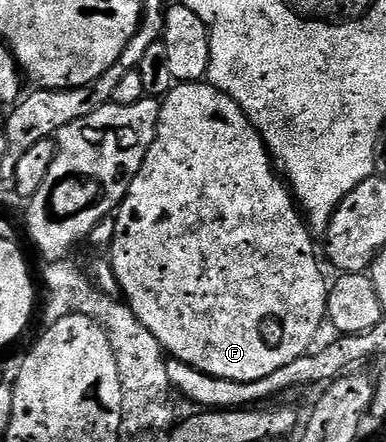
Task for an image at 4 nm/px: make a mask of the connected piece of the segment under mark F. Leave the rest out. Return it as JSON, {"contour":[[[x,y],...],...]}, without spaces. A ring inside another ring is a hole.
{"contour":[[[206,81],[175,83],[171,90],[162,96],[153,145],[149,145],[149,153],[145,153],[145,161],[137,177],[133,177],[127,195],[119,204],[119,210],[113,218],[117,233],[113,233],[109,262],[119,282],[122,298],[133,309],[137,321],[141,321],[141,325],[145,325],[145,329],[149,329],[153,337],[157,337],[164,352],[172,360],[187,363],[213,377],[244,383],[269,377],[269,373],[297,361],[297,357],[308,354],[316,346],[315,338],[318,337],[319,330],[325,327],[327,318],[329,286],[328,276],[323,276],[319,259],[315,256],[316,236],[307,226],[304,212],[299,210],[291,188],[277,174],[277,168],[265,141],[259,136],[259,131],[251,124],[241,105],[233,101],[233,97],[221,93],[221,89]]]}

